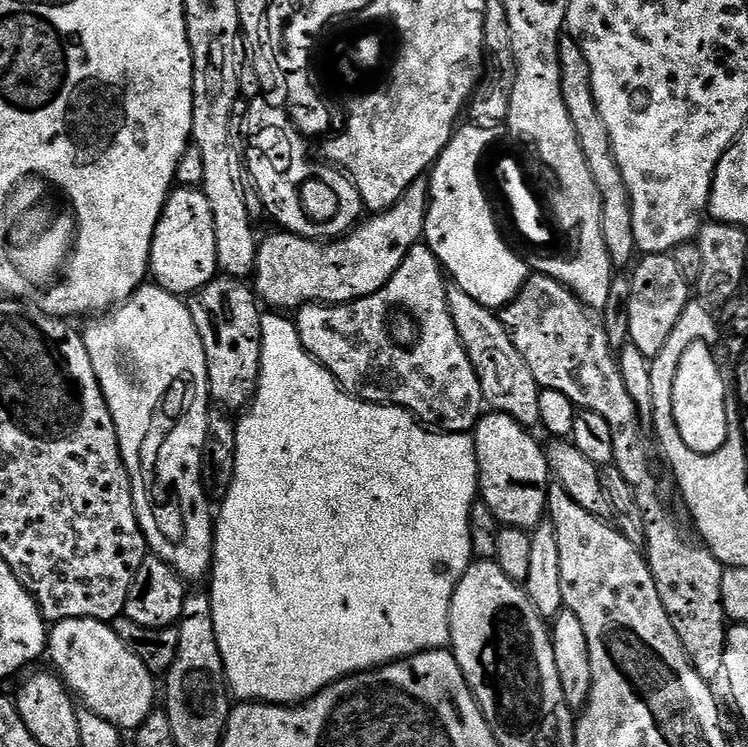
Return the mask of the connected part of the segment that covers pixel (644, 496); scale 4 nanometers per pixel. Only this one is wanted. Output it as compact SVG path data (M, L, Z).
M537 274L529 275L522 290L518 290L516 297L499 313L506 334L510 334L510 342L514 342L514 350L522 354L522 362L526 362L530 374L534 374L541 389L558 390L558 394L566 394L566 398L570 398L570 402L574 402L579 411L602 414L602 418L606 418L606 423L614 434L614 467L635 488L638 506L646 513L642 551L650 566L654 586L658 586L658 598L662 598L662 606L666 606L666 614L670 614L670 626L674 626L674 634L678 634L678 642L682 642L682 650L686 650L686 658L696 673L706 681L719 681L724 674L722 658L726 654L726 634L730 627L724 614L720 589L725 567L716 561L714 554L710 554L707 548L699 543L691 544L684 537L679 522L663 508L664 496L660 493L660 480L652 469L652 456L648 453L648 444L640 429L640 411L636 409L634 398L630 398L626 391L617 353L608 344L603 323L592 316L595 315L585 308L565 284Z

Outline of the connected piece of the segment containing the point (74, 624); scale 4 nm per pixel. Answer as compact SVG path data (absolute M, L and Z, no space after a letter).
M90 618L55 621L48 633L46 656L52 659L55 675L63 680L73 697L87 711L106 718L115 728L138 729L157 707L153 672L142 666L142 658L118 638L111 623Z

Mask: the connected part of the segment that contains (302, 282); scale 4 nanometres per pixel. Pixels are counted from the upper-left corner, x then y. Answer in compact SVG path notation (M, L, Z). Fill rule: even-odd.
M421 178L410 182L410 186L385 212L377 212L361 219L356 227L343 236L325 242L324 240L307 240L304 236L296 236L293 232L275 230L268 237L261 239L256 245L256 271L254 273L254 291L265 305L269 304L272 310L299 310L308 304L349 304L358 298L366 298L390 278L394 278L394 270L402 266L406 254L415 244L424 239L426 214L428 213L428 199L430 190L428 180Z

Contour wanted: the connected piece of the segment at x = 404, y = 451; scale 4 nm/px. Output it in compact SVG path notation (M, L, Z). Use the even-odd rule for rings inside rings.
M264 314L260 318L260 385L256 388L256 397L244 416L236 424L236 457L234 458L234 478L230 482L230 490L219 501L218 515L214 520L214 543L212 545L212 566L210 569L210 595L212 600L214 634L217 635L218 650L221 651L224 663L224 679L231 695L240 702L259 702L261 704L283 704L295 706L316 696L326 686L338 682L344 676L353 676L356 672L369 672L371 668L381 668L383 664L392 664L396 660L404 660L419 652L429 652L435 648L448 648L450 644L450 606L454 598L454 590L458 582L466 574L469 564L473 563L470 546L470 510L478 500L480 471L476 461L476 451L471 435L466 432L441 432L420 423L404 408L394 408L390 404L367 404L365 400L355 400L343 392L335 378L323 368L302 346L302 338L298 334L295 323L284 314Z

